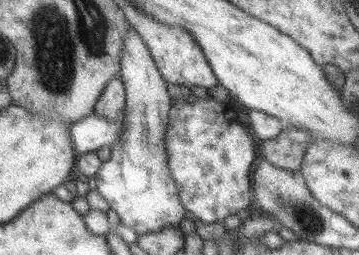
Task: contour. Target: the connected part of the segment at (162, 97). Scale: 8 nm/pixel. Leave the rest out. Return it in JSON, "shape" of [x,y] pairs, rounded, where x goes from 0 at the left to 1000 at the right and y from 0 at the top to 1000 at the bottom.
{"shape":[[[357,102],[334,224],[334,290],[348,361],[337,522],[304,573],[306,620],[265,682],[267,745],[323,831],[331,871],[382,922],[457,902],[465,886],[513,898],[501,863],[513,812],[462,635],[460,510],[471,482],[476,384],[465,322],[446,298],[426,227],[384,129]]]}

